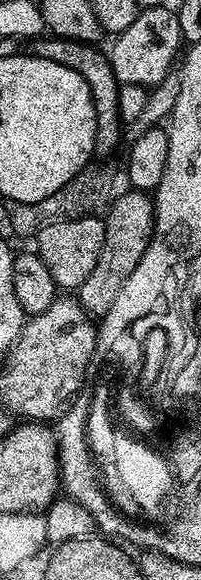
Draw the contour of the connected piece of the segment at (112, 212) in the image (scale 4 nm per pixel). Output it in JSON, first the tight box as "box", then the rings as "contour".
{"box":[76,191,153,319],"contour":[[[128,191],[121,198],[110,204],[104,218],[105,238],[103,251],[99,255],[99,263],[87,279],[83,279],[81,288],[76,290],[76,300],[80,301],[90,318],[101,319],[109,311],[111,303],[119,295],[119,289],[135,267],[139,267],[139,259],[143,259],[143,251],[149,246],[153,234],[153,198],[145,191]]]}

